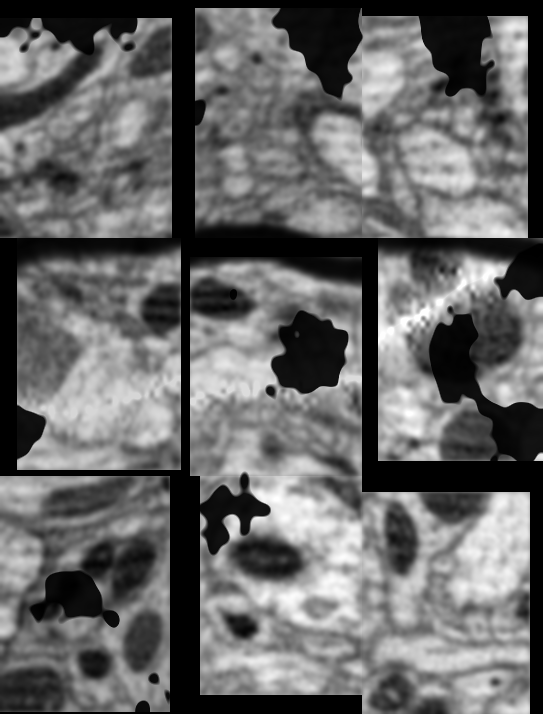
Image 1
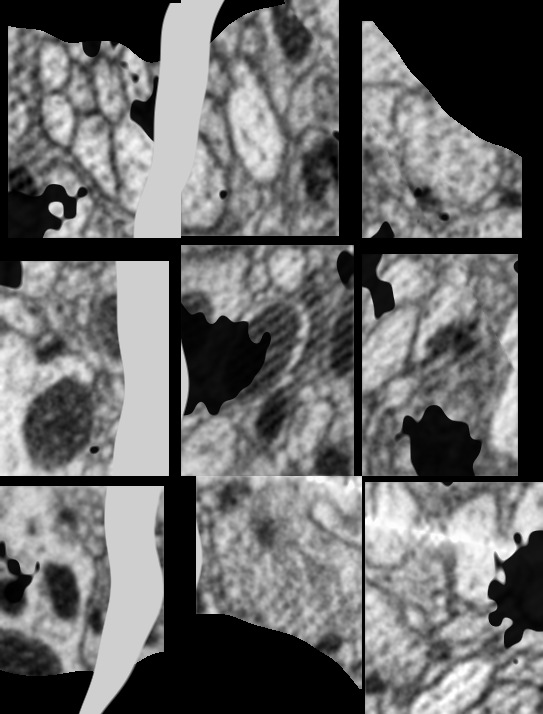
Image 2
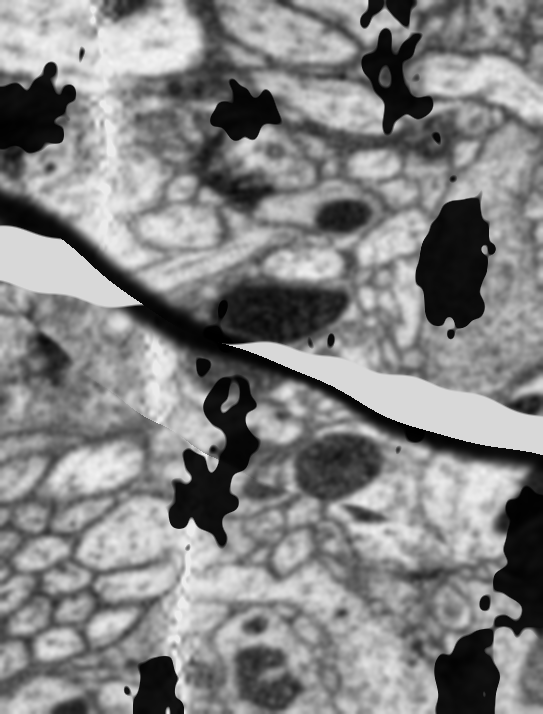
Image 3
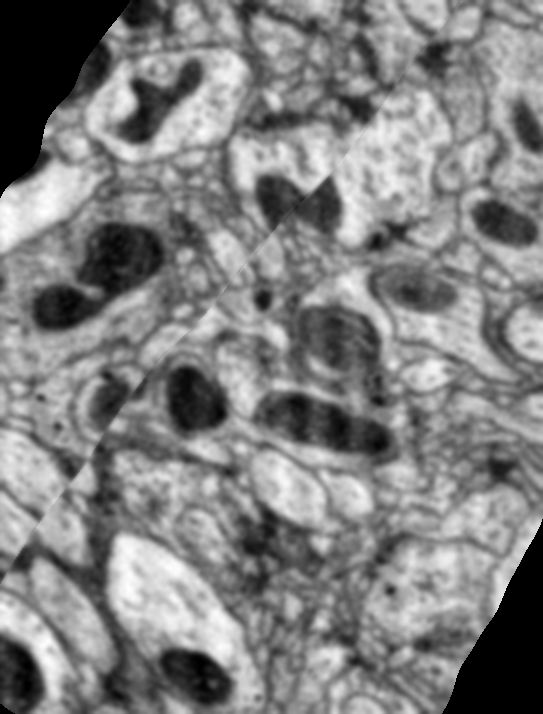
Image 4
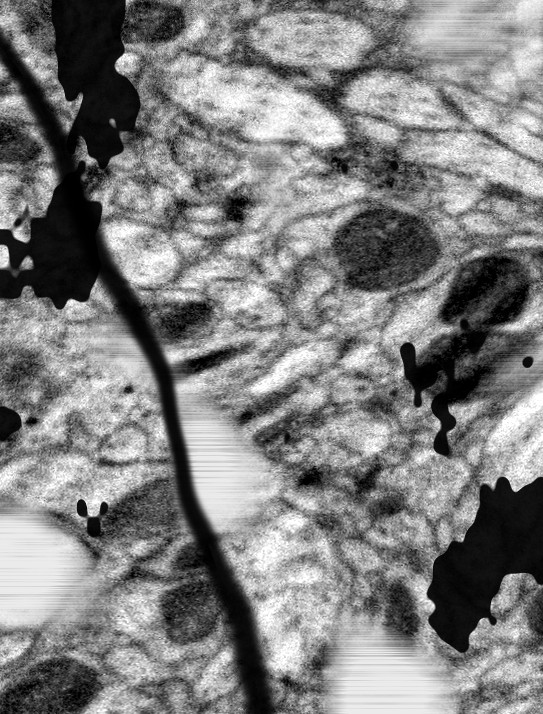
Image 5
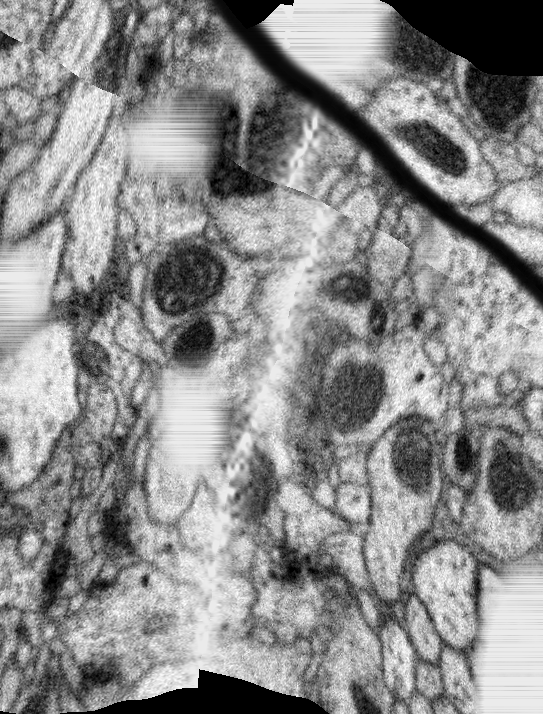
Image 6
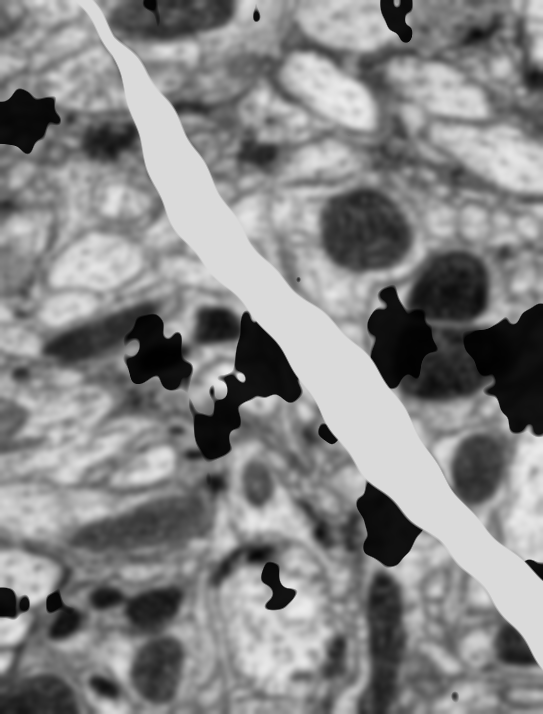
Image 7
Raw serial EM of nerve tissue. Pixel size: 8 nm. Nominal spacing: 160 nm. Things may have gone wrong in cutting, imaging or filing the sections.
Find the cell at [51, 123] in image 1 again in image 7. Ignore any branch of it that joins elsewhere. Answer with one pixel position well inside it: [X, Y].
[240, 3]

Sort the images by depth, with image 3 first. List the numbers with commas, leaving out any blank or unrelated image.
3, 2, 4, 6, 5, 7, 1

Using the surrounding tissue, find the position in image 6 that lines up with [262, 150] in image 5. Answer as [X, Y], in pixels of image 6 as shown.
[84, 358]

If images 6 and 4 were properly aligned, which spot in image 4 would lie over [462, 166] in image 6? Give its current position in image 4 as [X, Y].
[200, 77]

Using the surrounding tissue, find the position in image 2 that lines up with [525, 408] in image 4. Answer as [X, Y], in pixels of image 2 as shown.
[259, 133]

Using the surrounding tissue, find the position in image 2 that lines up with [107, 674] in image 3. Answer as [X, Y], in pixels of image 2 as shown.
[25, 130]

